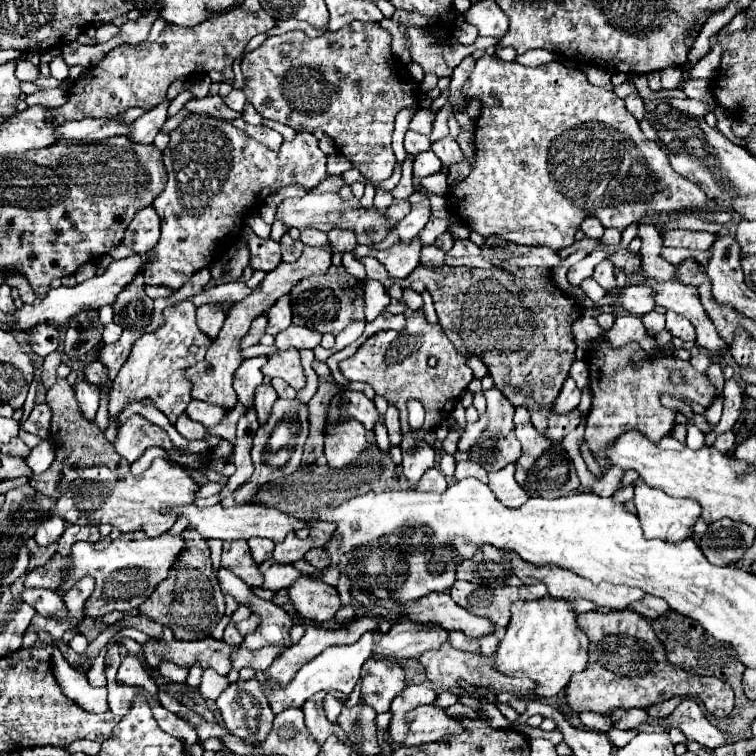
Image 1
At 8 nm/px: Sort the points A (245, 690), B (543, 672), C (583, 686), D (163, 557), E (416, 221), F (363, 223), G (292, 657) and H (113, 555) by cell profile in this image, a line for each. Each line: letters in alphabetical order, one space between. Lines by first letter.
A
B
C
D H
E
F
G

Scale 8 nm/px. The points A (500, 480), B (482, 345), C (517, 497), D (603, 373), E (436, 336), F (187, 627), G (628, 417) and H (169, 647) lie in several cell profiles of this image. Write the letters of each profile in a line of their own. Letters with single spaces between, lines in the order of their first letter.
A C
B
D G
E
F
H

